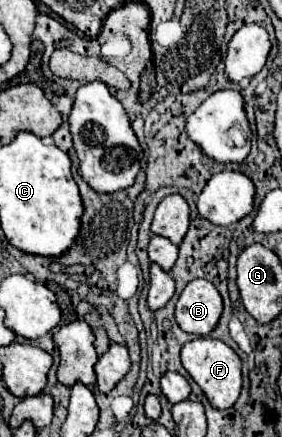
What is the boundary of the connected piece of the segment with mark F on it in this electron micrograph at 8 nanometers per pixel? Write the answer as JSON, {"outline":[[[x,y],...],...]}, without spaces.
{"outline":[[[199,337],[183,345],[181,349],[181,361],[187,373],[193,377],[193,381],[203,389],[209,403],[217,409],[231,409],[235,401],[239,399],[243,375],[241,375],[241,359],[239,355],[223,341],[211,339],[211,337]]]}

